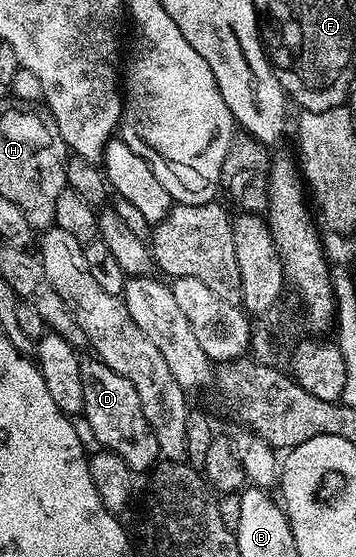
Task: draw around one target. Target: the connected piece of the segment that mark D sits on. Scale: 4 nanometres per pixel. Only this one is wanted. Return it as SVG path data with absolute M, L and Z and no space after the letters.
M97 356L89 357L83 357L80 361L80 384L84 384L84 408L81 417L88 420L89 427L93 429L101 449L110 450L116 456L120 456L120 460L128 464L131 472L146 469L149 471L159 461L160 455L156 436L152 436L148 420L144 420L144 408L140 408L140 396L136 396L136 388L132 388L132 383L124 380L120 372L112 372L112 368L108 368L108 364L101 362Z

